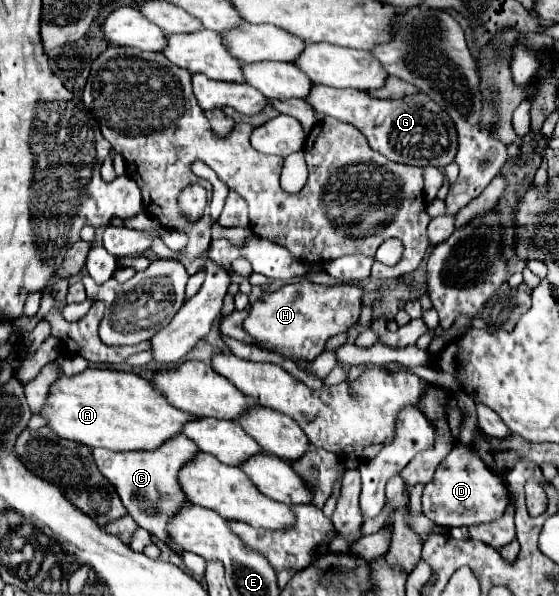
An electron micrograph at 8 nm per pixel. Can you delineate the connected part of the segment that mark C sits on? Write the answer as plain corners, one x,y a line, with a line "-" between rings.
178,434
154,450
112,452
106,448
94,448
92,458
98,470
102,472
102,476
108,478
112,486
116,486
116,492
122,498
134,522
140,528
154,534
158,540
166,542
174,552
182,554
182,548
176,548
176,544
166,536
166,520
170,518
170,512
178,508
178,504
186,502
186,496
182,496
178,484
178,468
182,468
182,464
186,464
196,452
198,446
192,440
188,440
184,434

